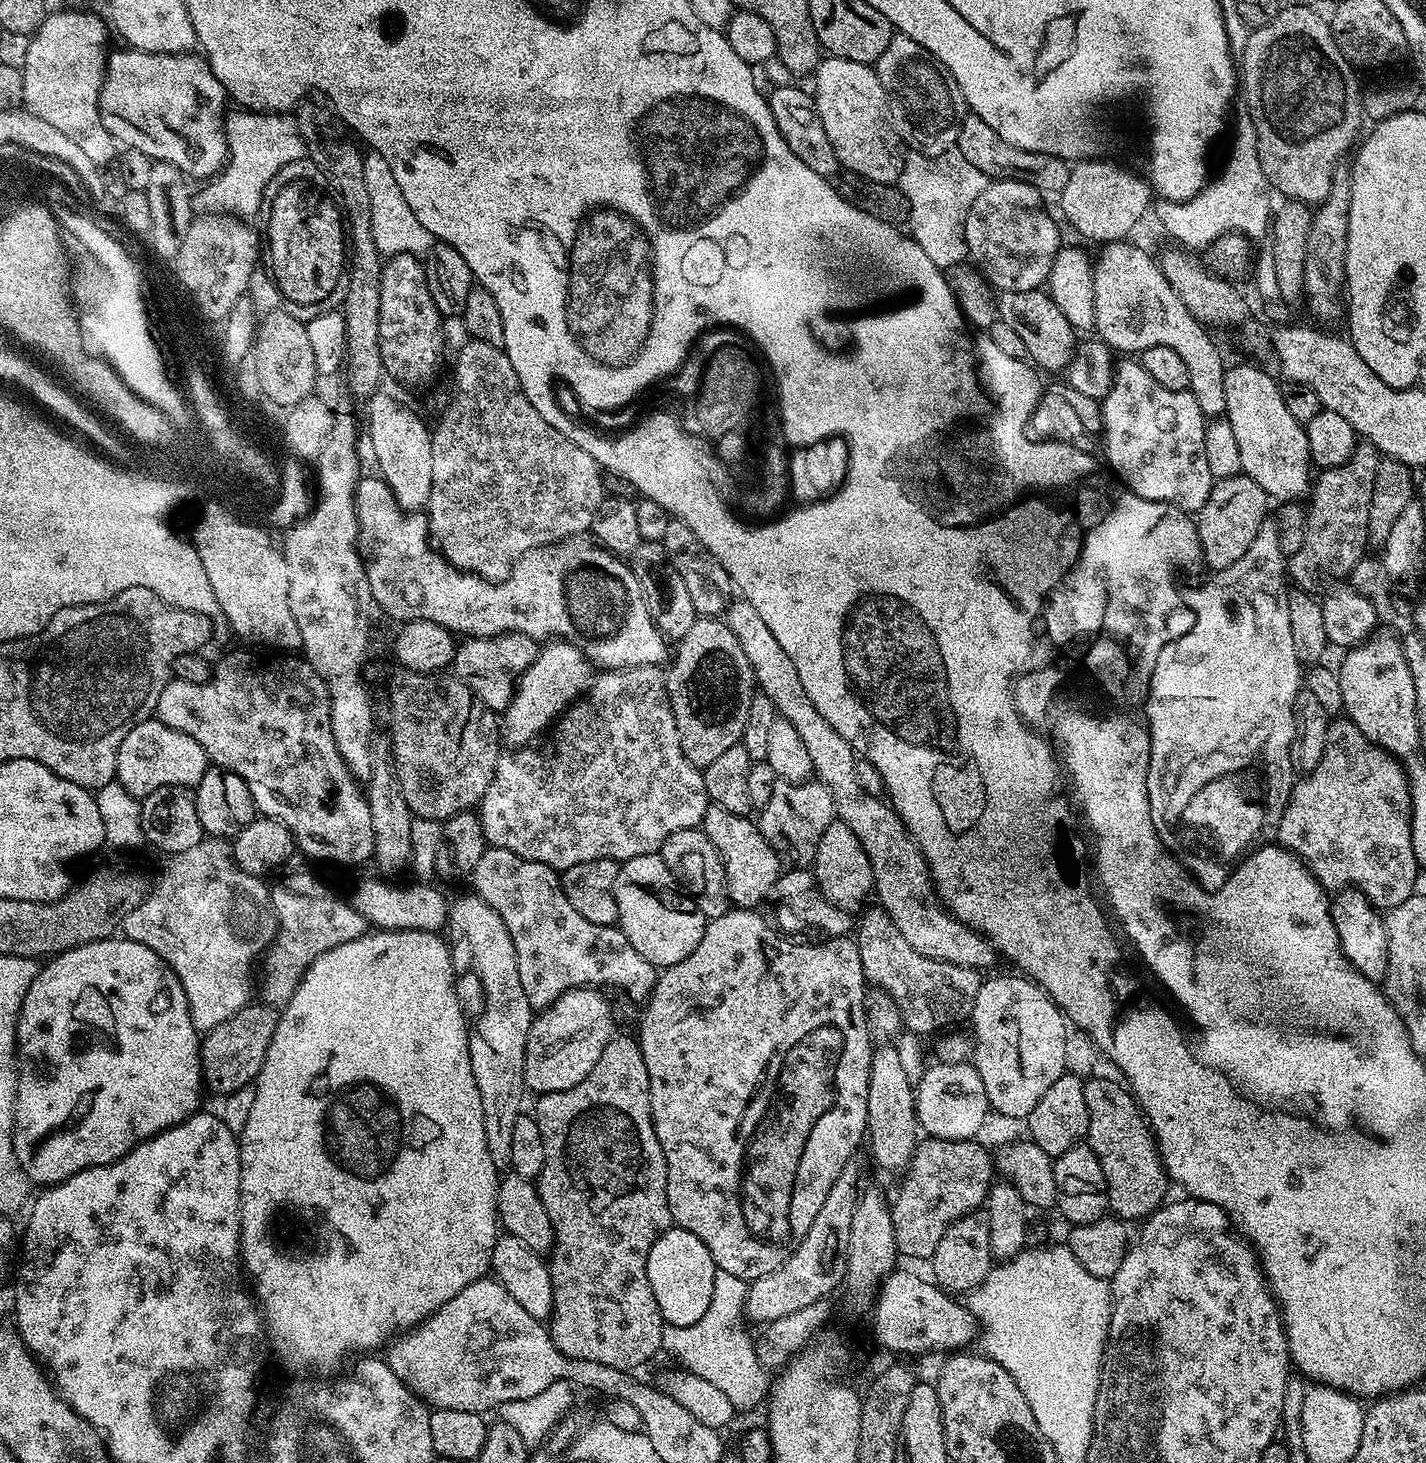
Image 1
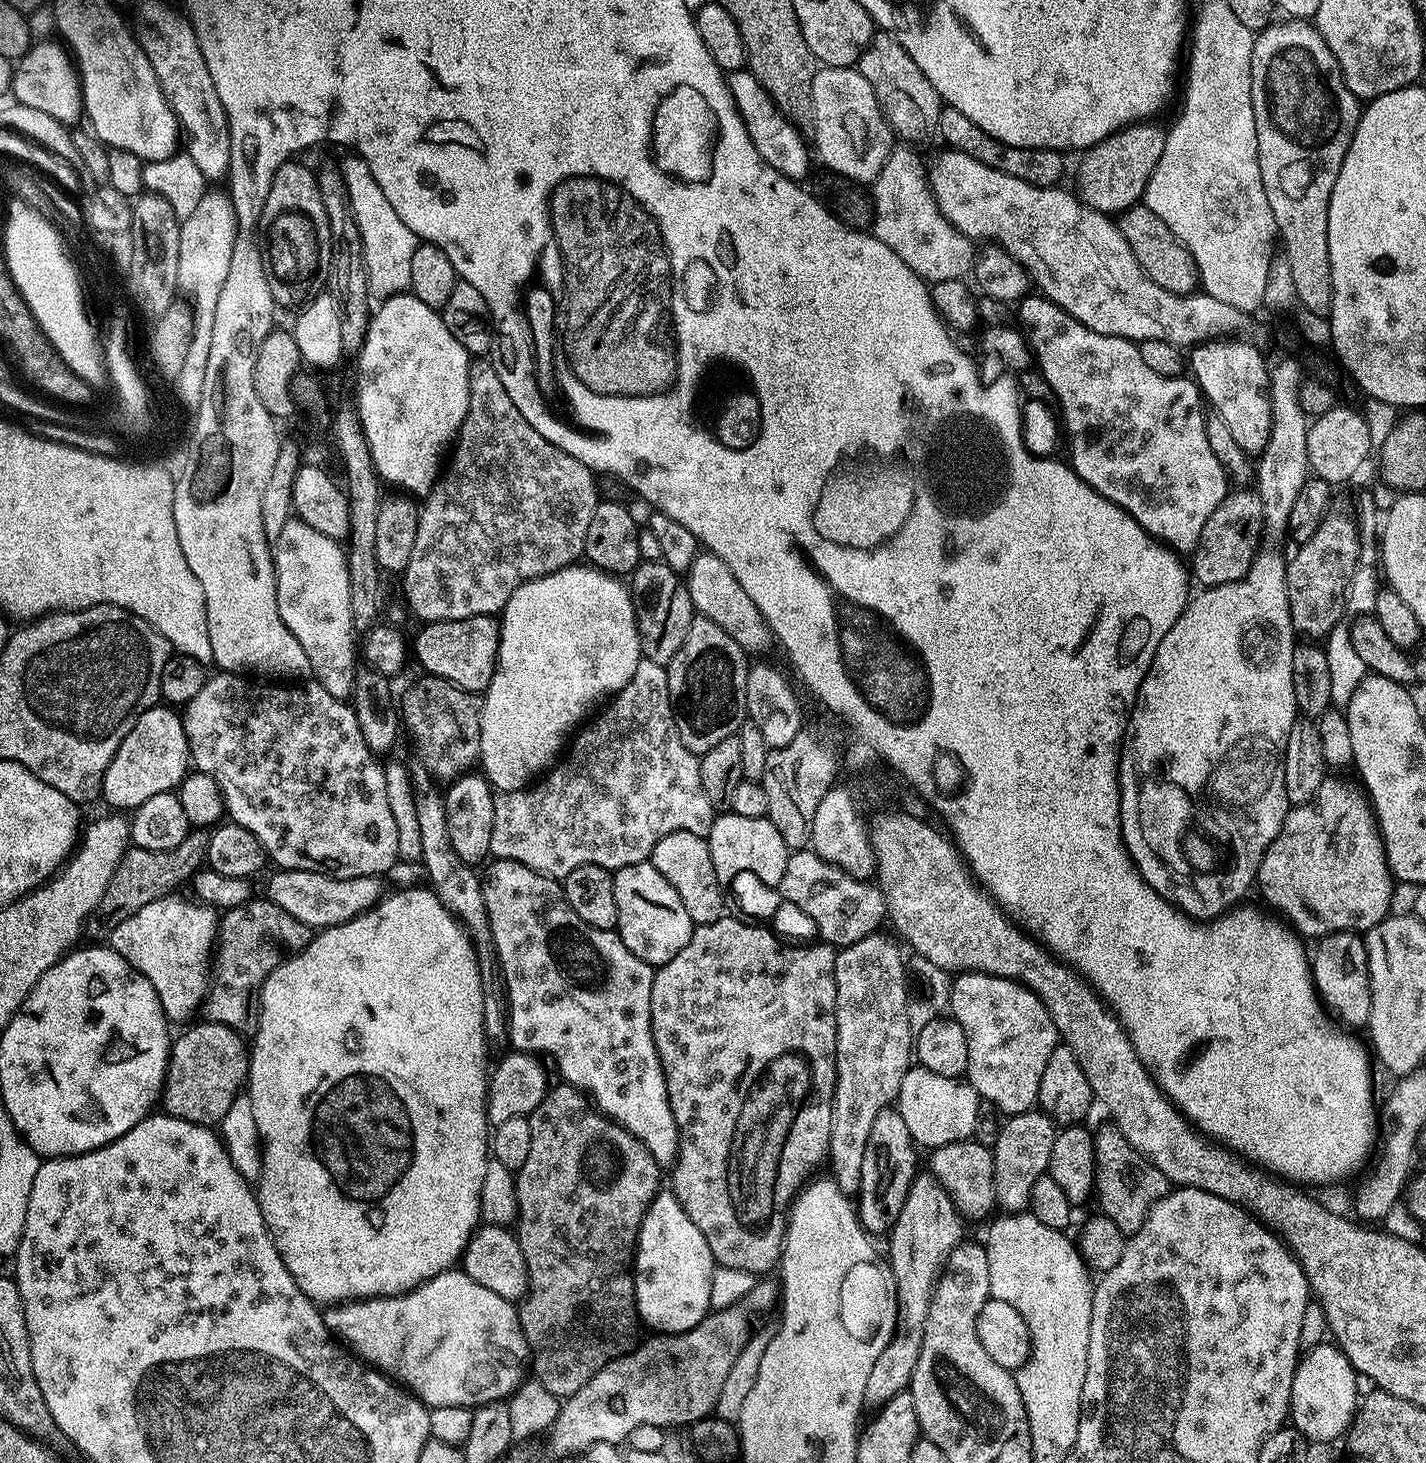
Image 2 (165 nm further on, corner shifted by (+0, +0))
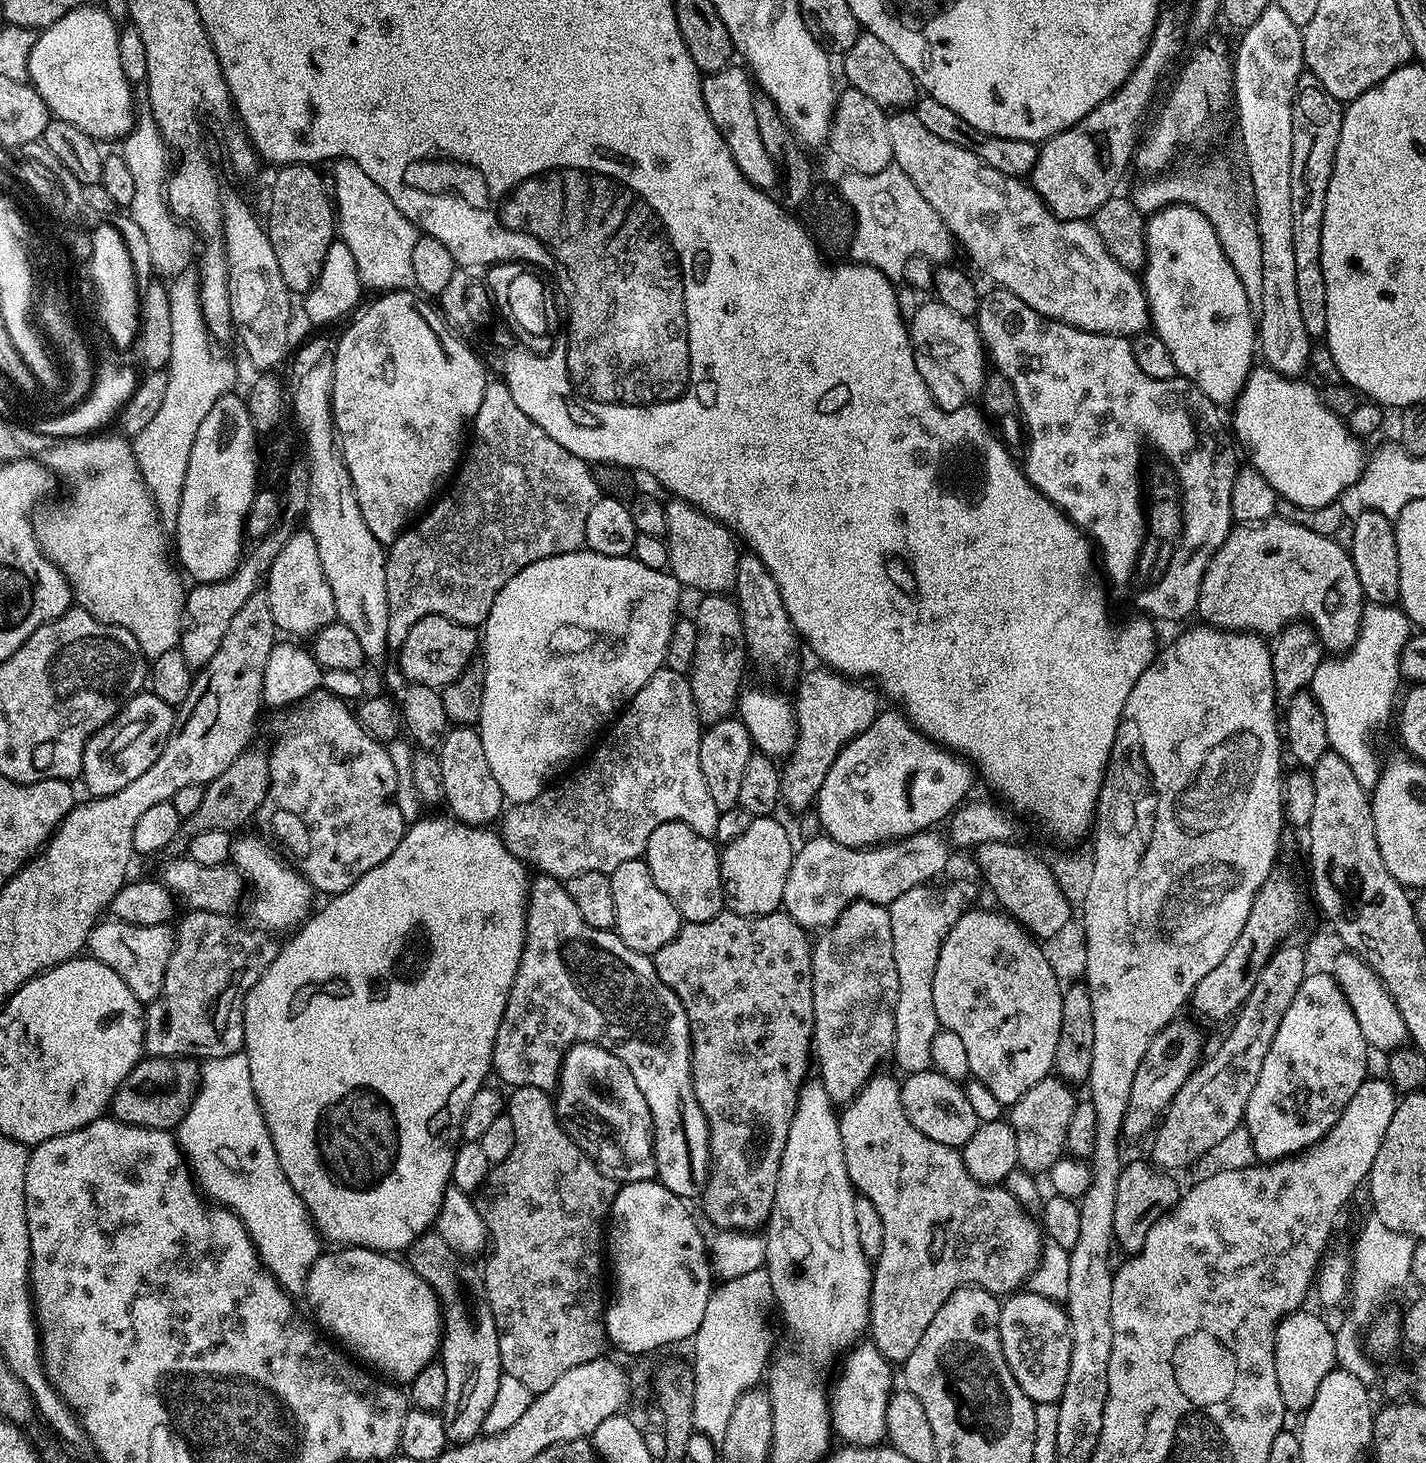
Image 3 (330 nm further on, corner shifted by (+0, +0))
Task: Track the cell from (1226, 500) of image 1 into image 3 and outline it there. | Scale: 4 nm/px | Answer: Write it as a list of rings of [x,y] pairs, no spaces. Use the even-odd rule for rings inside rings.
[[[1283,518],[1265,520],[1263,524],[1233,527],[1232,532],[1226,538],[1226,542],[1222,542],[1222,546],[1215,554],[1213,554],[1211,562],[1208,563],[1208,566],[1204,571],[1204,578],[1202,580],[1202,586],[1200,587],[1200,597],[1196,603],[1196,612],[1198,613],[1198,616],[1201,616],[1201,618],[1204,619],[1201,621],[1203,621],[1205,625],[1213,628],[1254,632],[1265,638],[1275,637],[1277,634],[1283,632],[1289,624],[1307,621],[1307,623],[1315,628],[1321,644],[1324,645],[1329,653],[1343,654],[1347,652],[1360,633],[1360,623],[1362,622],[1362,614],[1364,613],[1364,605],[1366,601],[1362,594],[1362,586],[1358,582],[1358,570],[1354,570],[1352,553],[1345,547],[1345,545],[1343,548],[1338,541],[1339,539],[1331,536],[1314,534],[1314,530],[1306,530],[1306,526],[1296,524],[1292,520]]]

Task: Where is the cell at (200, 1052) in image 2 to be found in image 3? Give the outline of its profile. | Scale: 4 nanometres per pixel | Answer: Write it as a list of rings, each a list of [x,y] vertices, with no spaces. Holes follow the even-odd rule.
[[[145,1057],[112,1096],[110,1112],[123,1124],[173,1131],[188,1113],[200,1086],[201,1065],[193,1057]]]

